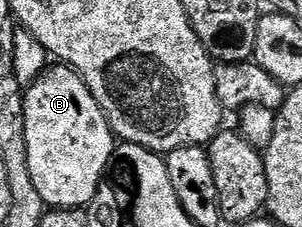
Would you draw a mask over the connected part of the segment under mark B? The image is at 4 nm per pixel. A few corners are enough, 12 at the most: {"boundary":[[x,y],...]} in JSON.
{"boundary":[[53,65],[25,91],[27,169],[46,208],[88,208],[115,136]]}

